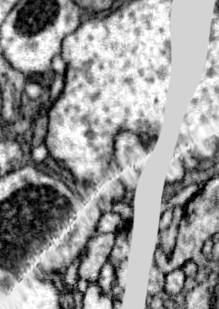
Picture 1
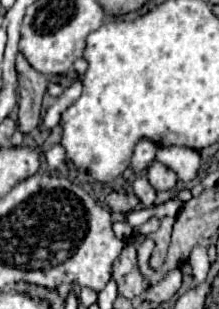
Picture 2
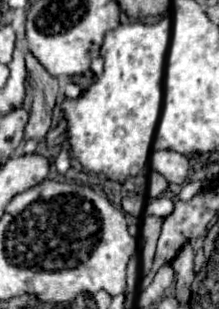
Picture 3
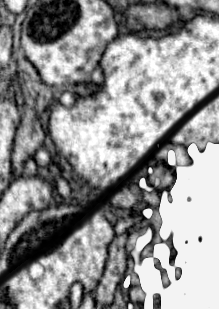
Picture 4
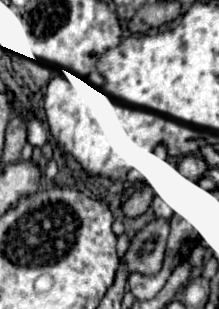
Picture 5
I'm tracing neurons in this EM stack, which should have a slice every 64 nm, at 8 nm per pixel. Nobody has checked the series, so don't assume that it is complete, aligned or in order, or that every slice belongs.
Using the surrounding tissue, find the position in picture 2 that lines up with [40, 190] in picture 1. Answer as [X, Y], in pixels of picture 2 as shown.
[55, 190]

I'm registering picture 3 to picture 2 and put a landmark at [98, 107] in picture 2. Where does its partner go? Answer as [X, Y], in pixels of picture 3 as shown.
[110, 108]

